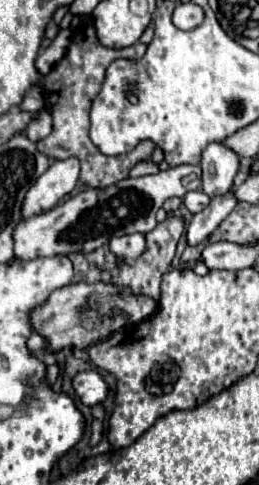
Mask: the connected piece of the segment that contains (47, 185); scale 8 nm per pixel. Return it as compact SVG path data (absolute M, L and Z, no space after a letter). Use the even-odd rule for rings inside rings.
M55 160L49 170L29 188L27 200L23 202L23 216L51 210L65 194L69 194L79 182L79 160Z

